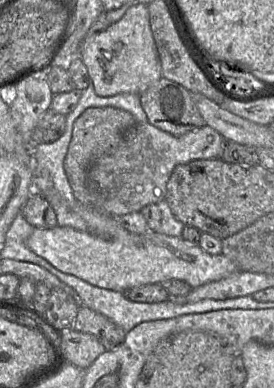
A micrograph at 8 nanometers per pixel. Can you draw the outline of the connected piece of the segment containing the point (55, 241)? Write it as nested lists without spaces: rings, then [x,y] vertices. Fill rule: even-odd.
[[[71,227],[35,228],[27,246],[58,270],[104,289],[124,292],[134,287],[178,279],[193,289],[218,281],[237,272],[236,265],[225,255],[211,255],[199,245],[181,237],[148,230],[132,239],[105,240],[89,231]]]

